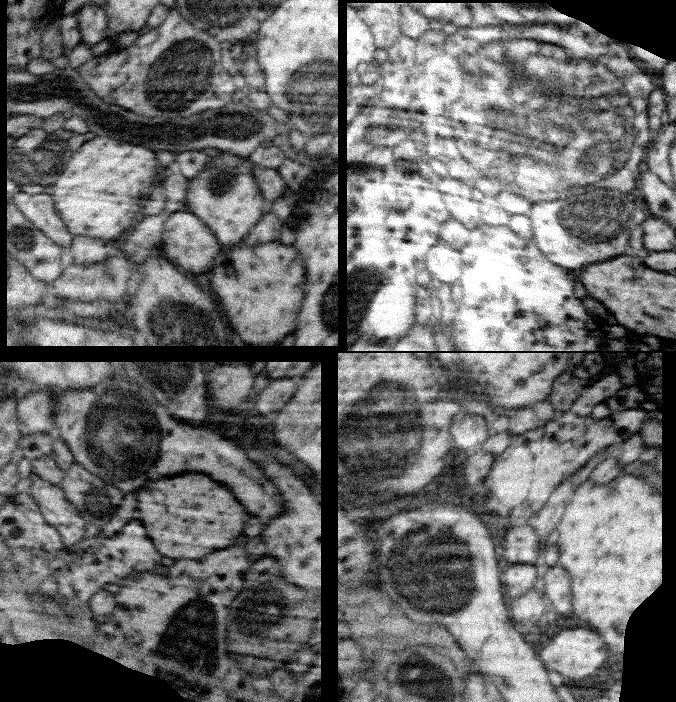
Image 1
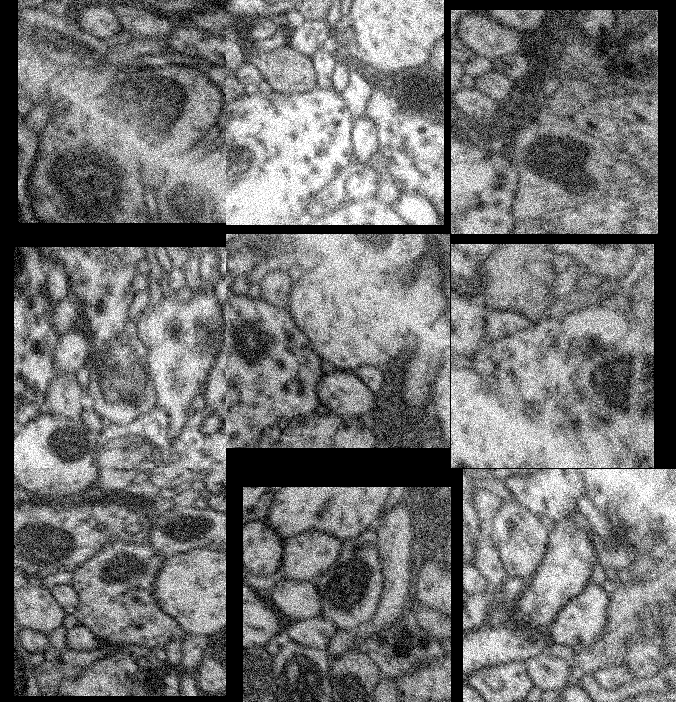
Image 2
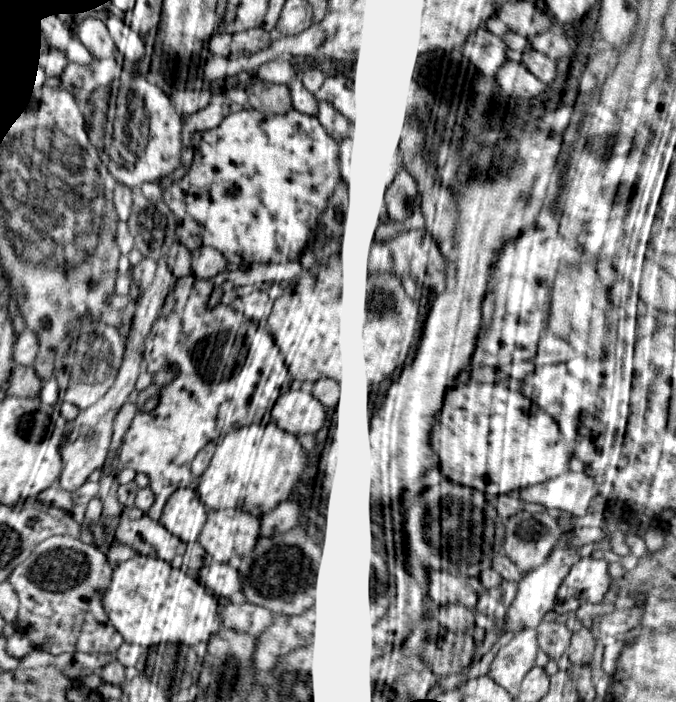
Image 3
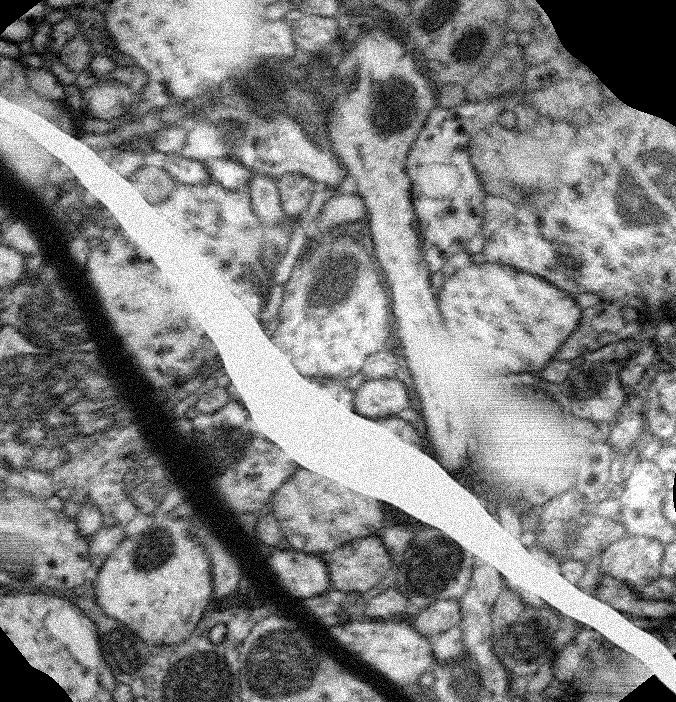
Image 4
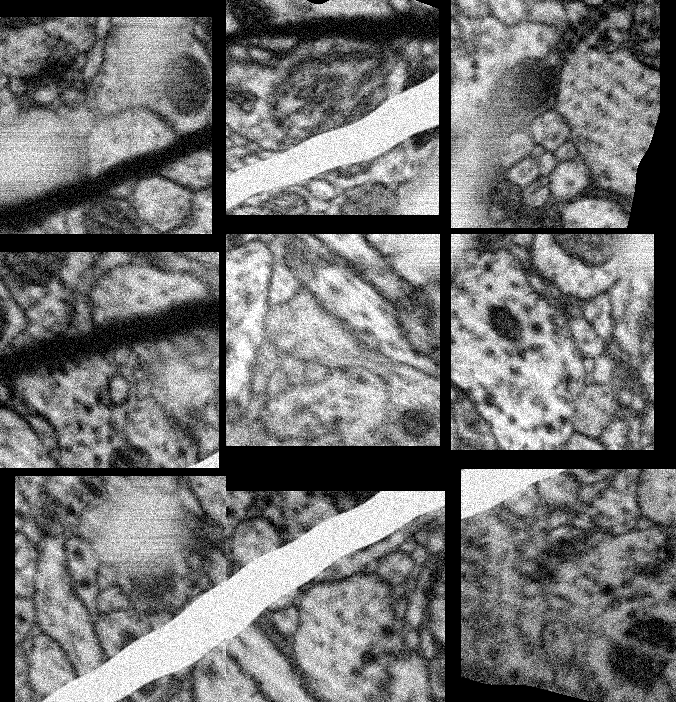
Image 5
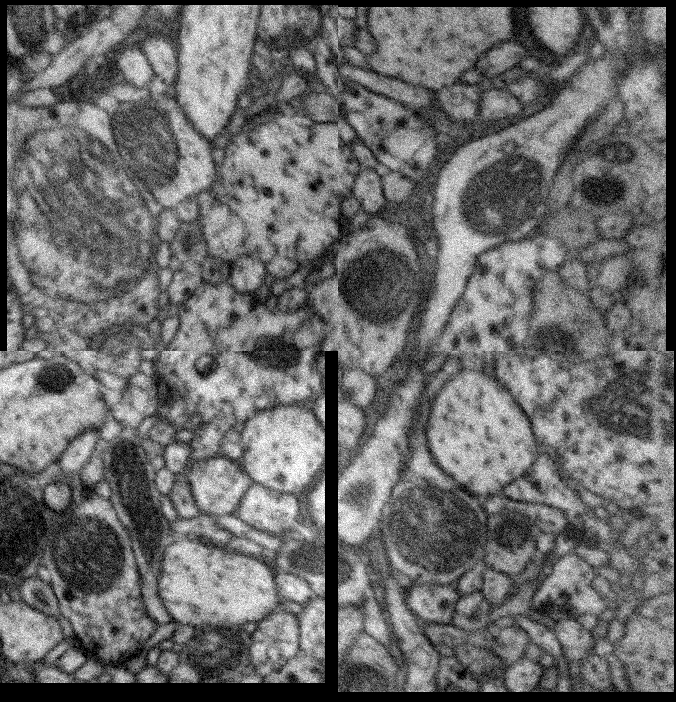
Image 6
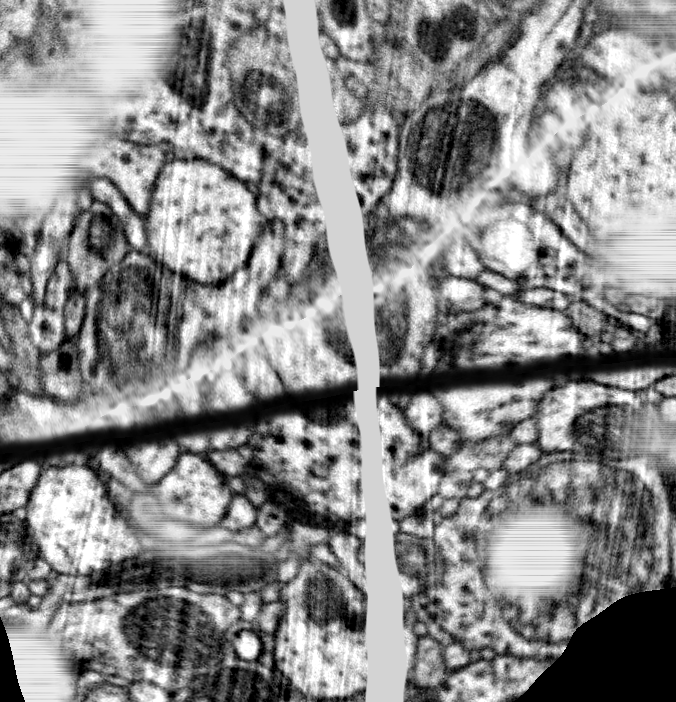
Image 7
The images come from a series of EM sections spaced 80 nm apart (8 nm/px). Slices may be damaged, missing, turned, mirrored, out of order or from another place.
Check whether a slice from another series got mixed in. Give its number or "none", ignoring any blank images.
none

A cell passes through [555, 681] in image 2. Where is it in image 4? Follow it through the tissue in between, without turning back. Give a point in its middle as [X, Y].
[670, 459]

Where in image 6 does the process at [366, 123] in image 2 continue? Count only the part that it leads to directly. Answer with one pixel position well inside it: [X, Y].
[368, 189]

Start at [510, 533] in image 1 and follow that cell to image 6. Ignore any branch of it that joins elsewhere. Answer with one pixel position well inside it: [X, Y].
[459, 101]

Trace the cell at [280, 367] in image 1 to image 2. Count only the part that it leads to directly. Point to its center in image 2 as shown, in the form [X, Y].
[257, 364]

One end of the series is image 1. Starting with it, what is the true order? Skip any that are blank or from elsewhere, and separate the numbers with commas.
1, 7, 6, 4, 3, 5, 2

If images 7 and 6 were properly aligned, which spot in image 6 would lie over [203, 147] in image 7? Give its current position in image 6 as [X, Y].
[540, 416]

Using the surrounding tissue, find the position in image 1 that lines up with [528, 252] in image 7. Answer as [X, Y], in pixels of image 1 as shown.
[528, 468]

